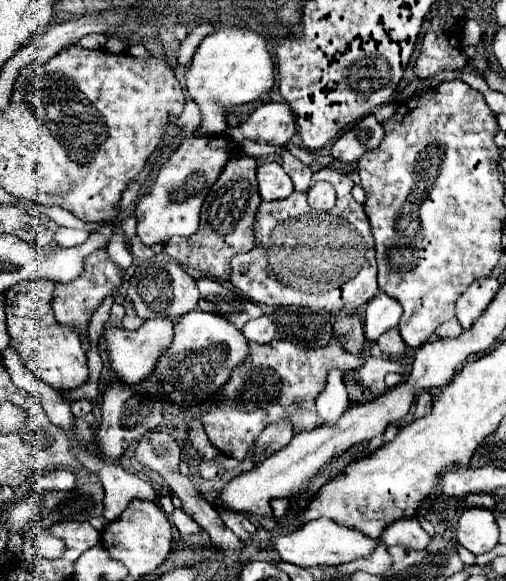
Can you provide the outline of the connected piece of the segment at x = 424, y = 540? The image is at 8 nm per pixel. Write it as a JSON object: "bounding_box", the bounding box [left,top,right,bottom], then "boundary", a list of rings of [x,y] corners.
{"bounding_box":[383,517,431,549],"boundary":[[[415,517],[395,521],[393,525],[389,525],[383,531],[383,543],[387,547],[401,545],[401,547],[409,547],[409,549],[425,549],[429,541],[431,541],[431,535],[427,535],[423,531],[423,527],[419,525],[419,521]]]}

